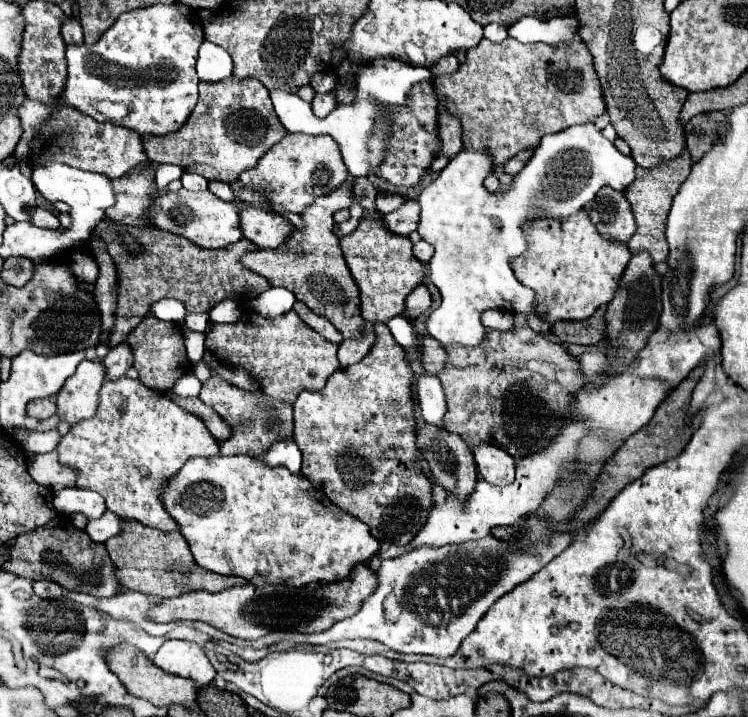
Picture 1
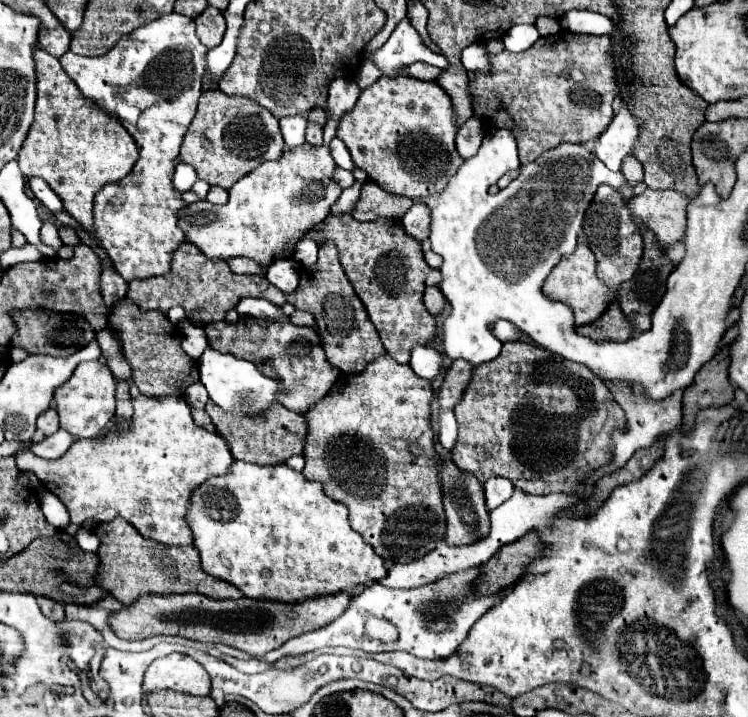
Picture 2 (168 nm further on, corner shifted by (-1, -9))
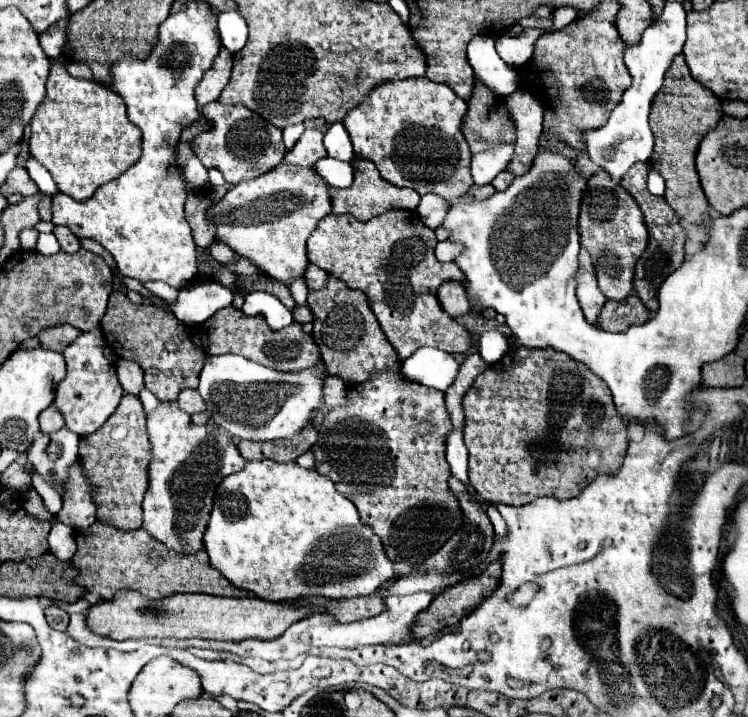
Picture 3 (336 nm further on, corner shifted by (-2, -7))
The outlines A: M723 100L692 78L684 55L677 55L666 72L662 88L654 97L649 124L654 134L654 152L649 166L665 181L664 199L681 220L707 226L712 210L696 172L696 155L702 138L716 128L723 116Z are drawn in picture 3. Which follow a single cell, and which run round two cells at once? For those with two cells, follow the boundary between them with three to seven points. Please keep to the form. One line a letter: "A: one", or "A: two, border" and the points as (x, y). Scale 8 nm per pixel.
A: one

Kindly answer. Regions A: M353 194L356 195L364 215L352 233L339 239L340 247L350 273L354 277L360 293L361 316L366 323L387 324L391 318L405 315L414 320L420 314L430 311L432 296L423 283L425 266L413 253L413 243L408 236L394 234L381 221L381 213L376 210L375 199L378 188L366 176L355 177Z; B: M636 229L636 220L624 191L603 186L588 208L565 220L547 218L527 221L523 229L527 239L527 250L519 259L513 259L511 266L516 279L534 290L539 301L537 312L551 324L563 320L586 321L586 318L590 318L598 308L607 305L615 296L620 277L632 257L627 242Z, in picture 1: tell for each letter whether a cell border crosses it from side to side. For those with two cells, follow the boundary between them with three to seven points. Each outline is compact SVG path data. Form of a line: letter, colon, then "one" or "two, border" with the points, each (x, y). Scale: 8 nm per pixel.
A: two, border (422, 283), (405, 298), (405, 314)
B: two, border (588, 208), (589, 219), (602, 236), (607, 237), (611, 241), (626, 243)

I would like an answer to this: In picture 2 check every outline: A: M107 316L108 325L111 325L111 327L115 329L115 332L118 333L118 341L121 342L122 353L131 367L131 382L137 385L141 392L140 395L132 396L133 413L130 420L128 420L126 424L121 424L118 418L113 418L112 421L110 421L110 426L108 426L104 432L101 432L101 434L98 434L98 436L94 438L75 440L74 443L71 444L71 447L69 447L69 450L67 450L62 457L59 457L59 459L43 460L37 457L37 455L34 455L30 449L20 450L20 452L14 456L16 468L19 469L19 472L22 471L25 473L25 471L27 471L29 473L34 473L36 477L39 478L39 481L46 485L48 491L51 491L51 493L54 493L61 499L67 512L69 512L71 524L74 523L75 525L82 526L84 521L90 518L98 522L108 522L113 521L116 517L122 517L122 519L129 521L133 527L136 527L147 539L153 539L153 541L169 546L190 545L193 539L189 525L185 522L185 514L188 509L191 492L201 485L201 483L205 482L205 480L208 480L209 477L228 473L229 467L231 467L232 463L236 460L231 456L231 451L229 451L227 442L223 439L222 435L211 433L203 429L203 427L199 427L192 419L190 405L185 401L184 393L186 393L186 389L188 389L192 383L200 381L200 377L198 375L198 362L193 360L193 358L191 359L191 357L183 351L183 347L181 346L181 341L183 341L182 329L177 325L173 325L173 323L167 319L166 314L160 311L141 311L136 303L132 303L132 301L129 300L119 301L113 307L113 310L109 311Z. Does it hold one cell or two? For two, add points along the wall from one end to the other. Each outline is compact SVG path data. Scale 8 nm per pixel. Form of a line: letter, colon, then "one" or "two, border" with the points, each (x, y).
A: two, border (140, 395), (145, 394), (154, 397), (167, 395), (183, 396)

